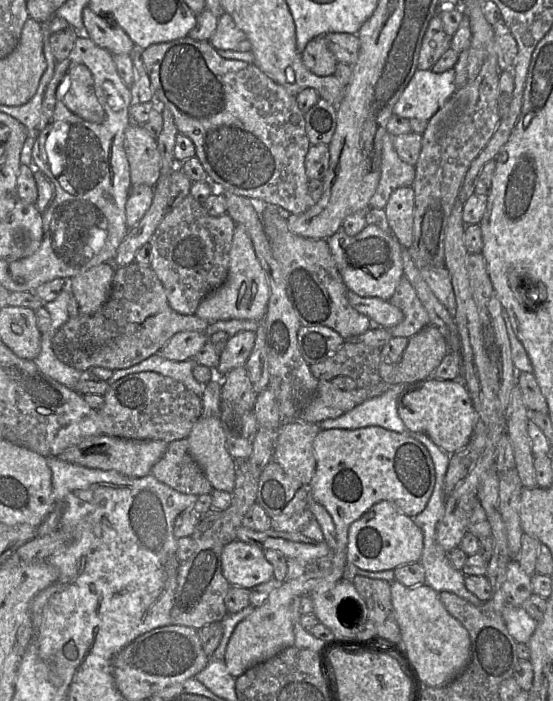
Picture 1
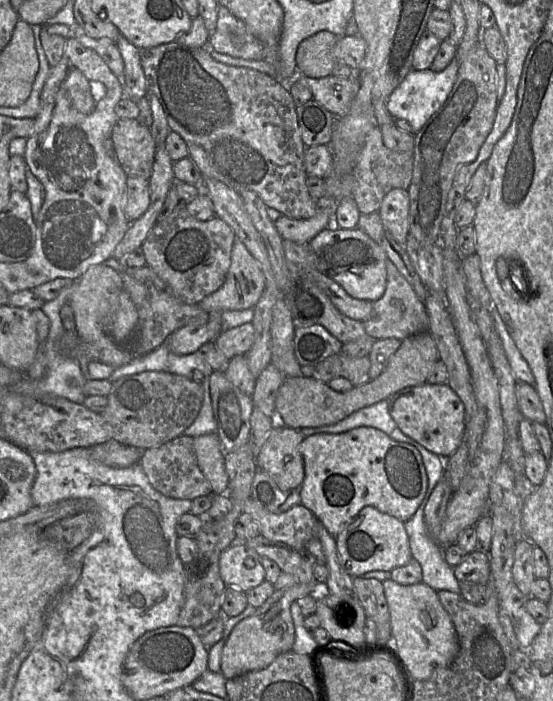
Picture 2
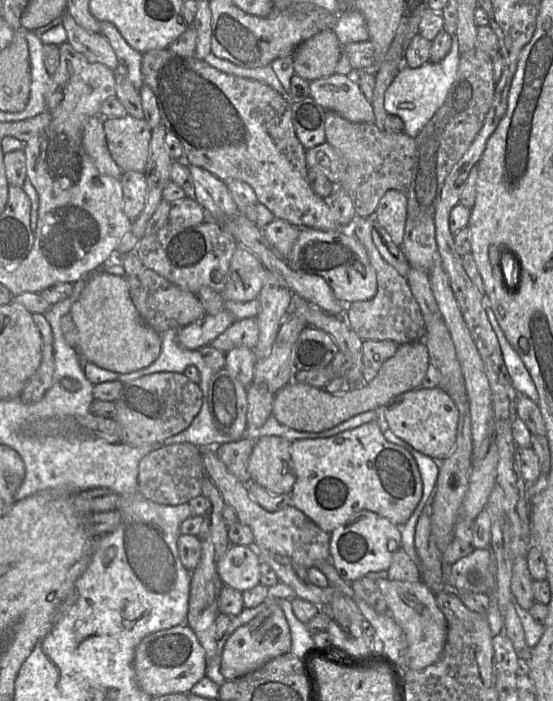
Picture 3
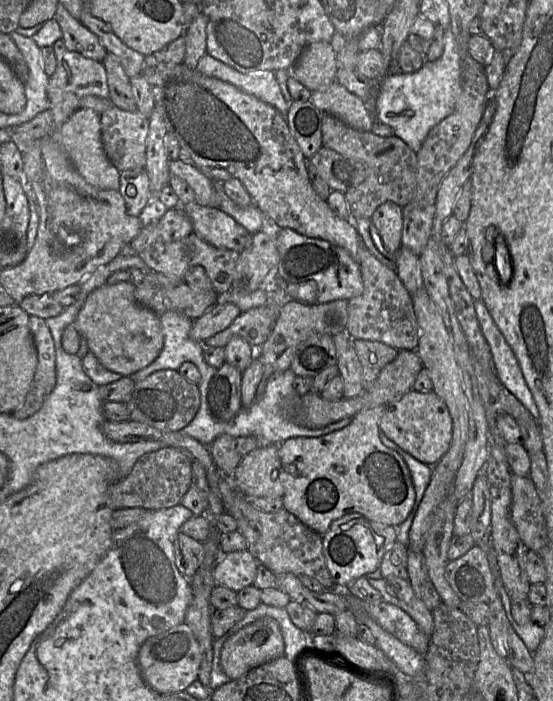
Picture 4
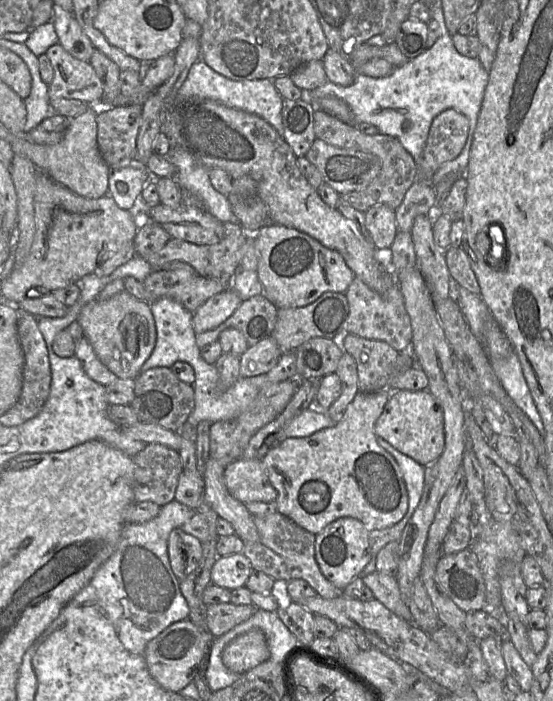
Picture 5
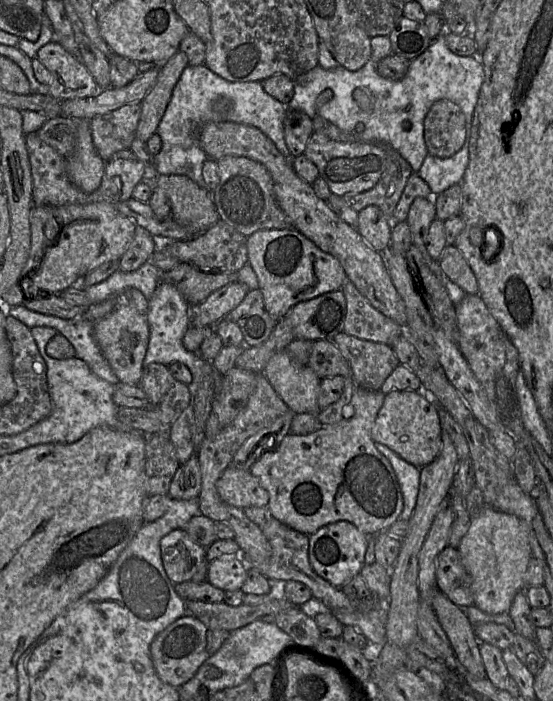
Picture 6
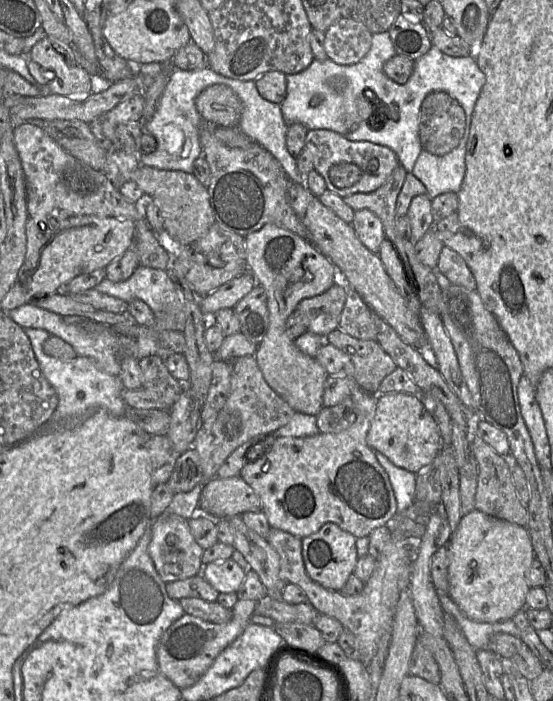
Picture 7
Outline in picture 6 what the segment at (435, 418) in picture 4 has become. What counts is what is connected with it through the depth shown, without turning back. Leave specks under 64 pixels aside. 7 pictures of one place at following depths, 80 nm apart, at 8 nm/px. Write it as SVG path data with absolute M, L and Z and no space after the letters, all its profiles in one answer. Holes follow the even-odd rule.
M392 391L386 394L371 430L374 442L382 443L418 468L430 464L441 450L438 403L422 391Z

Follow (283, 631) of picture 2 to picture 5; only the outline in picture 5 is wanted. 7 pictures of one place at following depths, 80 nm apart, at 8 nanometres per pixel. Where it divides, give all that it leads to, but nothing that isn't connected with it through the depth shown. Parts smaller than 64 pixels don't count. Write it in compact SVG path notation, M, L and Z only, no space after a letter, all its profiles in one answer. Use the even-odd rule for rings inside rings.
M260 629L250 630L234 638L222 652L222 662L230 671L240 675L269 660L266 636Z

